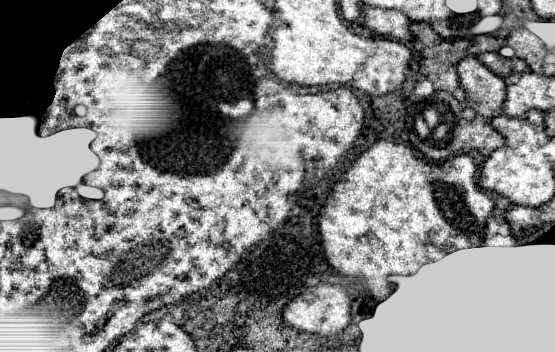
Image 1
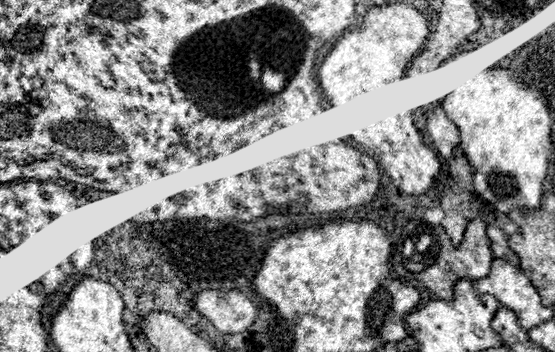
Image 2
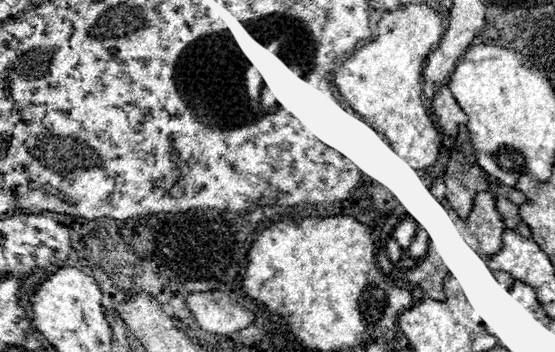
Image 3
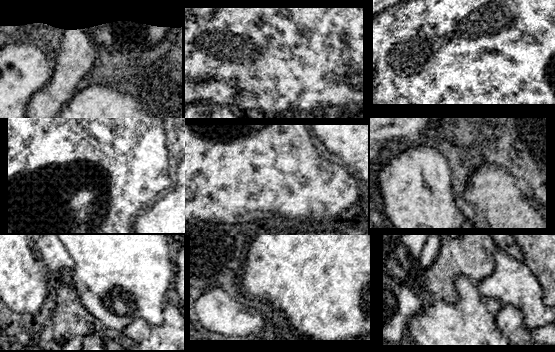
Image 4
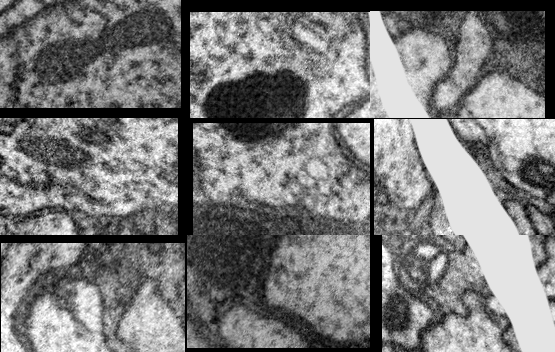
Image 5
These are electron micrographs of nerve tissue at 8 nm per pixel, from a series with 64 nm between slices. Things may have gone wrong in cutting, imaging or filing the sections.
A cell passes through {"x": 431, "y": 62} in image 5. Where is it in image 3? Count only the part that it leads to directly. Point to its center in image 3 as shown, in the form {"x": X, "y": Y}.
{"x": 383, "y": 81}

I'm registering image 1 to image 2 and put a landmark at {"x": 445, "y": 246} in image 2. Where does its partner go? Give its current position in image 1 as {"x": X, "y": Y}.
{"x": 452, "y": 103}

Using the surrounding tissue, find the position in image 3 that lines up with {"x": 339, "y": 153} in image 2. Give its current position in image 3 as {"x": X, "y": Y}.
{"x": 324, "y": 156}

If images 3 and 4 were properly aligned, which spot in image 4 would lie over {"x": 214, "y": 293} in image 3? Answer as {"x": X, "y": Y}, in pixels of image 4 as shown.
{"x": 214, "y": 292}

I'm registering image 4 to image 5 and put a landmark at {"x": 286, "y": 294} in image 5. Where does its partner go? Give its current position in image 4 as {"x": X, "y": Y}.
{"x": 266, "y": 281}

